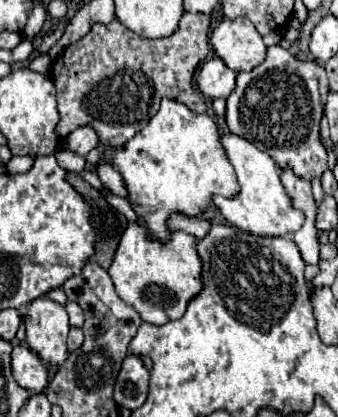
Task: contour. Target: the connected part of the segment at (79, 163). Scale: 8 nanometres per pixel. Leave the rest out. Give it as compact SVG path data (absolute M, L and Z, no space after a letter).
M58 150L55 157L60 167L65 170L80 173L85 168L85 158L76 155L74 152Z

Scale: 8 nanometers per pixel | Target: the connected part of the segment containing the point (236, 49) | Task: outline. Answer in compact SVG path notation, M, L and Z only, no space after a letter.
M238 17L234 21L224 19L214 31L212 31L212 39L210 39L216 55L236 73L240 71L248 71L254 69L256 65L260 65L266 57L266 45L262 41L262 35L256 31L256 27L252 25L252 21L248 21L248 17Z

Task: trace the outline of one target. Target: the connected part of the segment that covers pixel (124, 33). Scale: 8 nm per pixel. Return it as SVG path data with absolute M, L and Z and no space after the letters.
M184 13L178 29L162 39L140 37L118 19L108 25L94 25L86 37L70 45L52 63L50 79L58 91L60 111L56 133L66 137L82 125L92 125L102 145L122 147L158 113L164 97L176 99L196 113L206 113L204 99L194 89L192 77L210 51L210 23L210 15Z

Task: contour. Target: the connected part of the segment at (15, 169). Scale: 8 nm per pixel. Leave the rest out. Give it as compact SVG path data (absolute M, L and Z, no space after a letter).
M12 157L6 165L8 173L26 173L28 169L32 169L34 159L32 157Z

